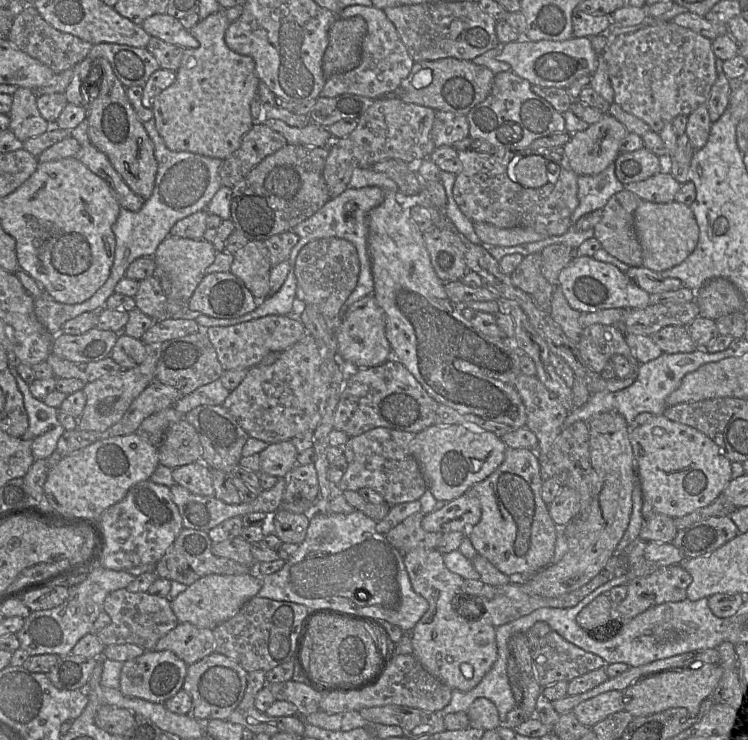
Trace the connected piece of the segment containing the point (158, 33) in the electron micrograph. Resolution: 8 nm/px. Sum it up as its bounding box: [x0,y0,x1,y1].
[141,14,199,49]

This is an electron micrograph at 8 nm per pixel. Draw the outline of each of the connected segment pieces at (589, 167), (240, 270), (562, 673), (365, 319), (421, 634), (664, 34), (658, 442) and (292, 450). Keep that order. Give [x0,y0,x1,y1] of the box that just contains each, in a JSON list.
[[563,114,627,176],[230,240,271,300],[531,631,604,687],[335,295,393,368],[403,548,497,692],[604,21,718,131],[629,415,732,519],[259,441,297,478]]

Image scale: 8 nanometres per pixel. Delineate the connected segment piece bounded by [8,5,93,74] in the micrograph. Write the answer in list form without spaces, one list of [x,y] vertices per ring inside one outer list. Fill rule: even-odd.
[[[28,5],[13,19],[8,39],[10,42],[59,74],[73,69],[90,53],[93,45],[72,34],[61,32],[47,23],[33,5]]]

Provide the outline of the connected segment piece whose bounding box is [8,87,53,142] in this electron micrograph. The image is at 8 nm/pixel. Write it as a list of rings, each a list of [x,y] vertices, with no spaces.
[[[19,87],[12,97],[9,129],[20,141],[37,137],[53,125],[41,116],[37,108],[37,94],[33,90]]]

